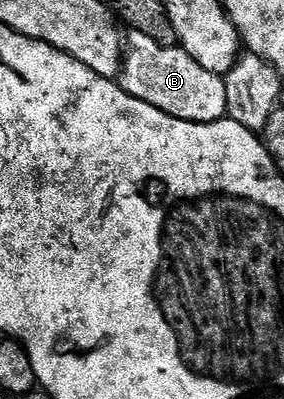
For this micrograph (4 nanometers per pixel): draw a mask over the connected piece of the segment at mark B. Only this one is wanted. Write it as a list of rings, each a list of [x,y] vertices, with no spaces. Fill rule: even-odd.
[[[138,30],[126,35],[119,85],[129,95],[176,119],[191,123],[213,123],[227,116],[227,90],[222,75],[203,68],[180,46],[163,46]]]

